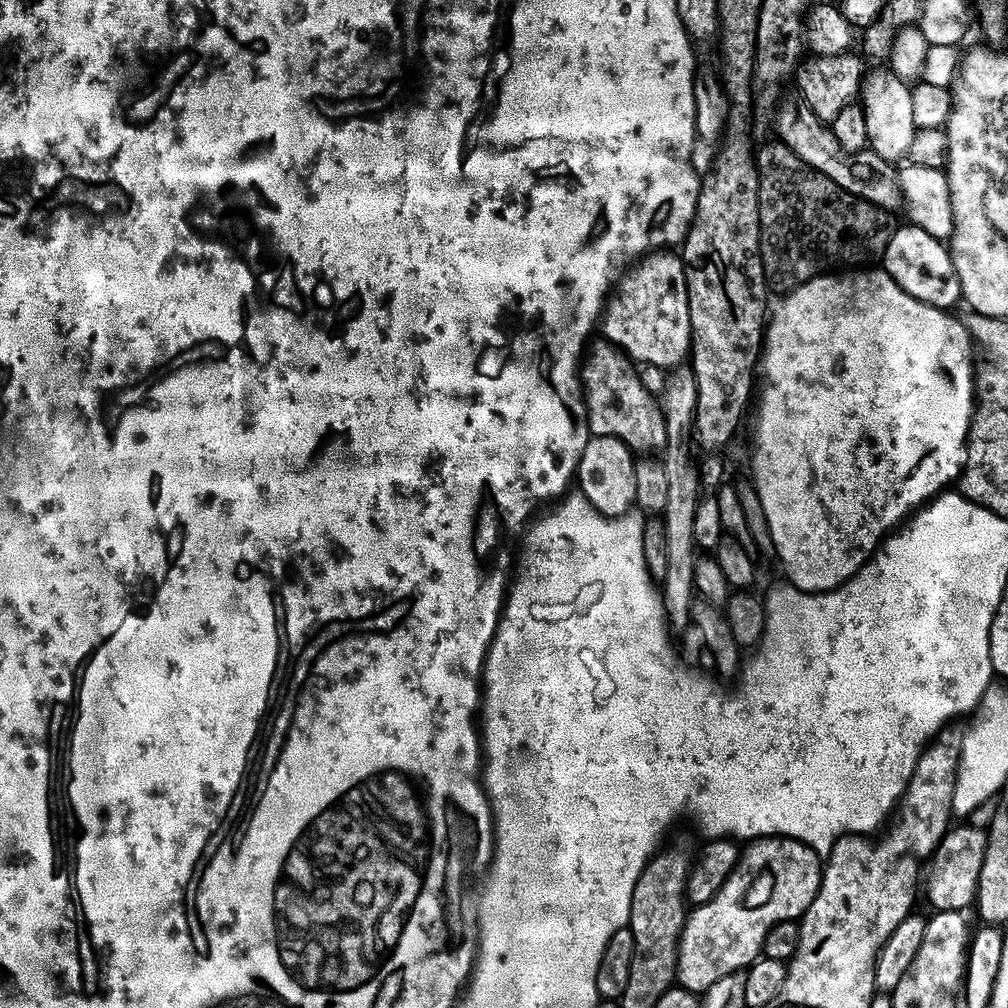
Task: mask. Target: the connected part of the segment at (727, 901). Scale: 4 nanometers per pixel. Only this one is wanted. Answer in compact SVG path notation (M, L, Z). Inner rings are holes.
M761 836L749 844L752 845L741 851L735 870L729 874L719 890L705 904L695 905L685 915L677 971L679 983L691 992L707 993L719 976L747 969L761 955L760 947L764 940L766 944L772 929L778 924L799 921L810 902L814 902L814 894L818 894L822 856L809 844L792 836Z

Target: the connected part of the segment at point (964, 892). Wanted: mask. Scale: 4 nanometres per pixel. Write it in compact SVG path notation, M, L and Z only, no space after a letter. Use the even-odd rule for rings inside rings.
M964 822L961 824L964 824L961 826L961 828L956 828L956 826L949 827L946 835L944 835L940 839L940 845L937 846L935 853L931 857L931 860L930 860L930 865L932 864L932 869L930 869L929 872L927 869L927 872L926 872L926 888L927 888L927 884L928 884L928 896L930 899L932 899L933 905L931 907L936 910L943 910L946 912L954 912L957 910L967 909L967 907L966 907L967 904L971 905L973 903L973 901L975 901L976 890L980 886L980 871L982 870L982 868L984 866L984 859L986 858L986 852L988 850L988 833L987 833L987 831L985 831L985 829L978 828L975 825L973 825L972 823Z

